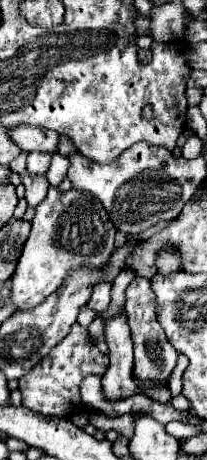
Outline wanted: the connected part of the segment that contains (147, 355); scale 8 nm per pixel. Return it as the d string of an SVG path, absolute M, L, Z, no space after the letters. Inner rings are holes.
M135 277L127 291L125 291L127 303L125 303L125 317L129 321L131 329L131 339L133 339L133 349L135 349L135 365L133 365L133 377L139 381L151 381L151 383L161 383L167 385L171 371L177 365L179 353L171 347L171 343L165 337L165 331L161 329L157 315L155 315L155 293L151 291L149 279Z

